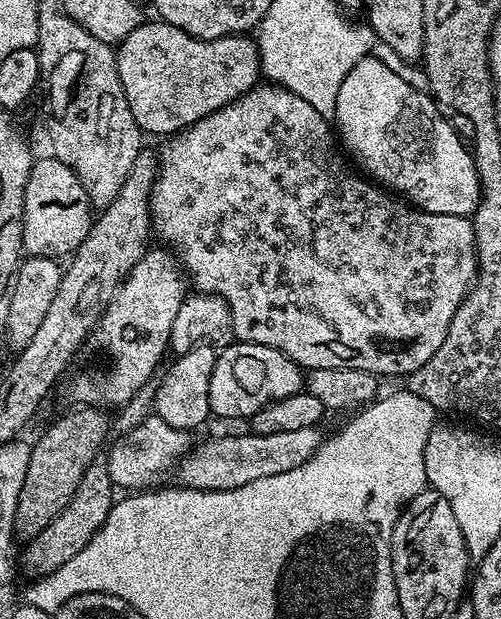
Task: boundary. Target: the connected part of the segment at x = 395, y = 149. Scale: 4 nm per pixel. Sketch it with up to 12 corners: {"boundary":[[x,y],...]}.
{"boundary":[[368,56],[333,118],[352,161],[428,214],[481,181],[442,107]]}

